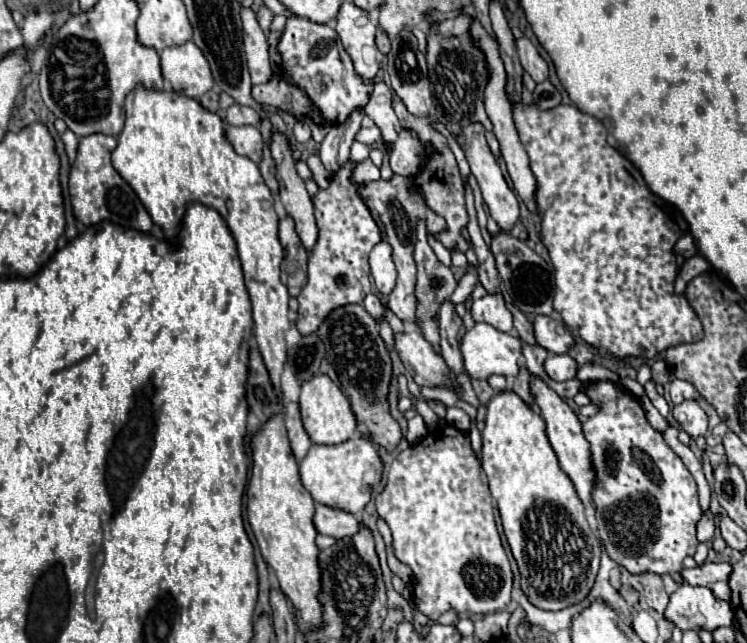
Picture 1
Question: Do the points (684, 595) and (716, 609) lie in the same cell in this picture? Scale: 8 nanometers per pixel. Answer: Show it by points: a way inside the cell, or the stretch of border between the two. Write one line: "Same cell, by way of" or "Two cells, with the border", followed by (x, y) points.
Same cell, by way of (702, 602), (715, 610)

